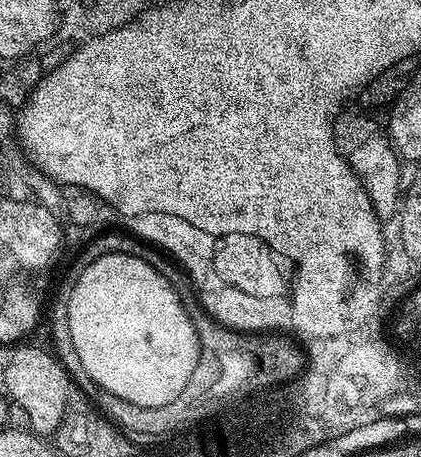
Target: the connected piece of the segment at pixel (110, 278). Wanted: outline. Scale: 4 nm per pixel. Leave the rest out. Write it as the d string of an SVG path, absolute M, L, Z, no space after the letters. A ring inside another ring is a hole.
M112 253L92 261L70 294L68 301L68 329L72 333L72 345L80 356L84 373L96 381L108 393L141 407L168 405L192 377L198 359L196 329L184 313L181 298L176 297L173 284L167 281L154 263L135 255Z

